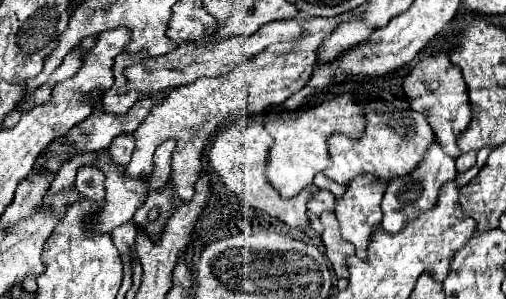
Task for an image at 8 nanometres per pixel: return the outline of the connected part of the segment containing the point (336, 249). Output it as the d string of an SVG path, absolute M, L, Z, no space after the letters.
M325 212L321 216L321 224L325 228L323 244L325 244L327 256L329 256L331 264L333 264L333 270L337 278L349 278L349 270L347 270L345 258L355 254L355 248L351 248L351 244L343 240L343 236L339 232L339 222L337 222L337 218L333 214Z

